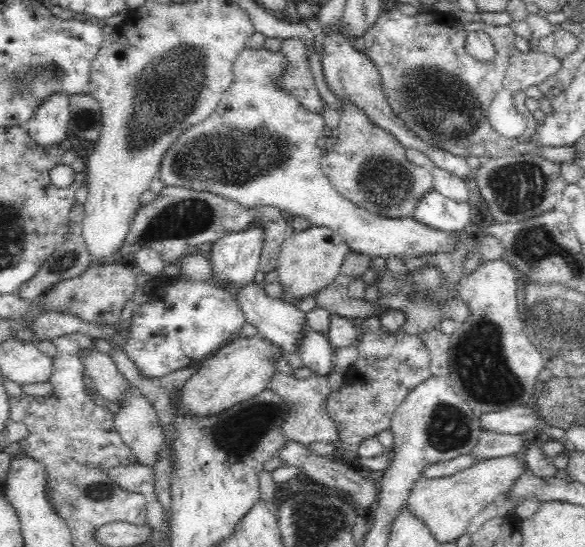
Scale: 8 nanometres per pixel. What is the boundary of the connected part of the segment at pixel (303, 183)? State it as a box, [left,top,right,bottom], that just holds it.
[157,47,456,259]

